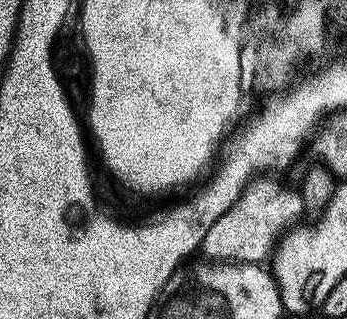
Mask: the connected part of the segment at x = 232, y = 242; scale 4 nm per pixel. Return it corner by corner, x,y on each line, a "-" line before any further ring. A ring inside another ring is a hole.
261,182
248,186
241,200
226,215
219,217
219,221
215,221
201,246
206,260
265,265
274,258
279,240
298,222
296,219
303,215
303,211
296,194
288,195
277,183

